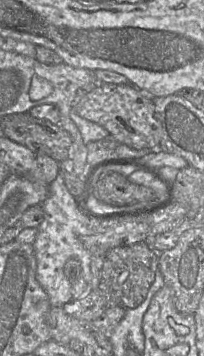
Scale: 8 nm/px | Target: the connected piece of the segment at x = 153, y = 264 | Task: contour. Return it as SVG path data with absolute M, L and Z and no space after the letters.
M147 242L114 247L107 251L98 287L107 302L107 307L120 306L125 309L135 309L141 305L155 280L157 270L158 253Z

